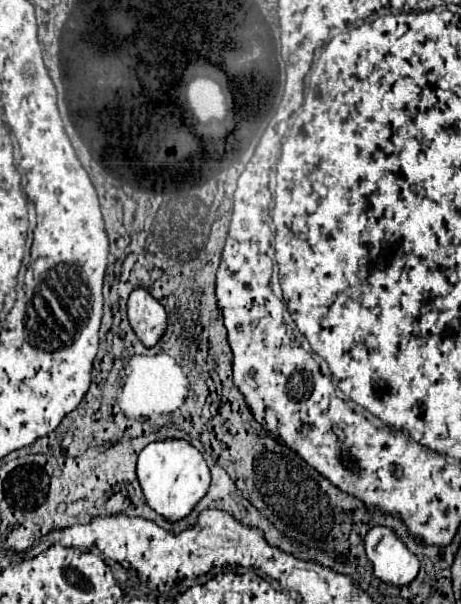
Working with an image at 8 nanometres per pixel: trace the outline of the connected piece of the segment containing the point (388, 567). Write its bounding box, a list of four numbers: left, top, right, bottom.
[365,526,419,586]

